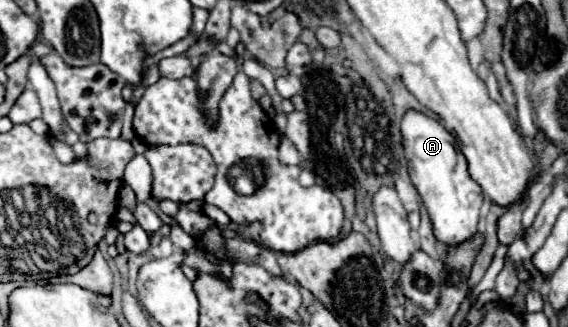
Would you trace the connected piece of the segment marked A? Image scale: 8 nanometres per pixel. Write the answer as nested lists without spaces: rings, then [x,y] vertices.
[[[417,111],[405,113],[401,121],[401,135],[409,177],[427,207],[435,239],[441,241],[445,247],[469,241],[469,237],[477,233],[483,193],[481,187],[469,177],[467,165],[459,163],[455,137],[437,119],[431,119]]]

